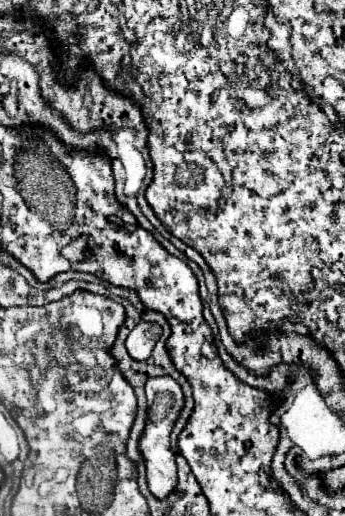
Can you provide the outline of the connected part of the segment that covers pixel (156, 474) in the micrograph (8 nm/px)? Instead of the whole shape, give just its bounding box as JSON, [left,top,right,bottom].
[140,410,176,498]

